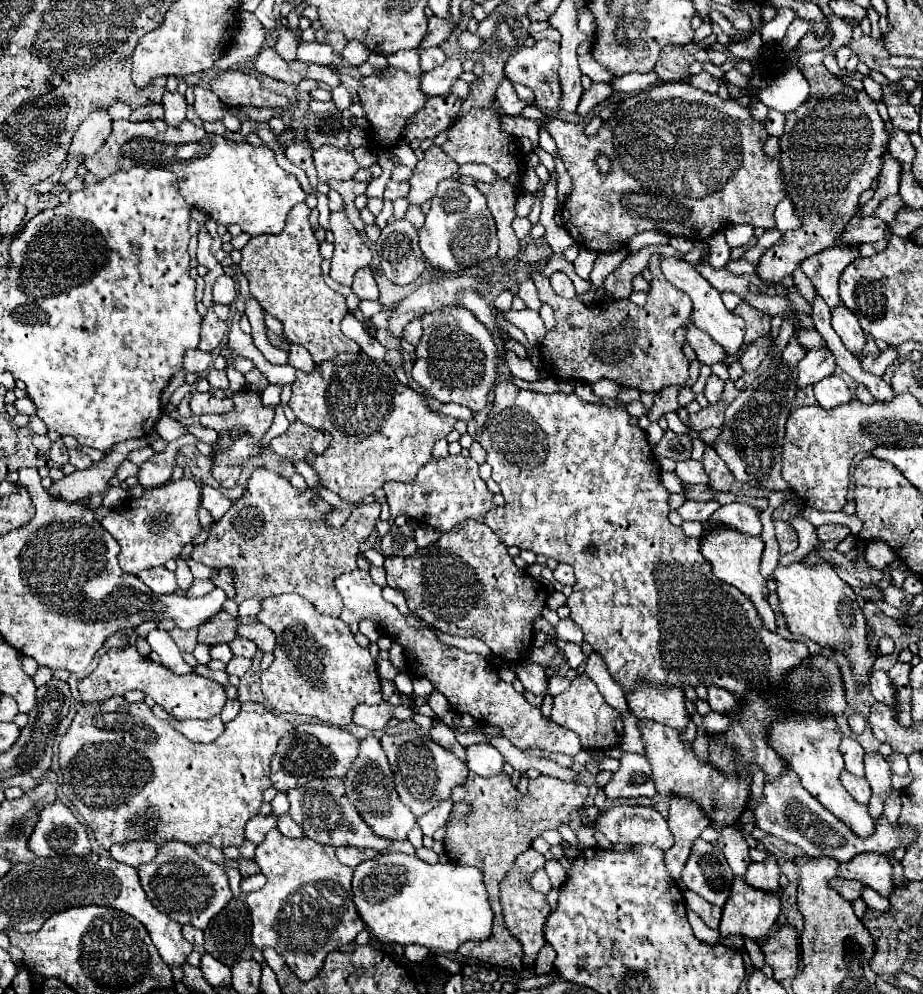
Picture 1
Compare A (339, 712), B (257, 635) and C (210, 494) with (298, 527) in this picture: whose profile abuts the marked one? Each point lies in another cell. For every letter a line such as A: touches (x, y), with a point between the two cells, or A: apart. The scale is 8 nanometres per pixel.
A: touches (305, 599)
B: apart
C: touches (224, 513)

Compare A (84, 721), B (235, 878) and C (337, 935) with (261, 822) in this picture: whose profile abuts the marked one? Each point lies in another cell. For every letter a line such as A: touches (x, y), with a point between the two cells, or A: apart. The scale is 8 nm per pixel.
A: touches (246, 823)
B: apart
C: touches (266, 834)

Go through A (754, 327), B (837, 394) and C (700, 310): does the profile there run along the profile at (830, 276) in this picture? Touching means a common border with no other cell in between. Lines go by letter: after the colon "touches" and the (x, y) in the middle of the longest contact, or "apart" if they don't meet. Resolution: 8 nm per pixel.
A: apart
B: apart
C: apart

